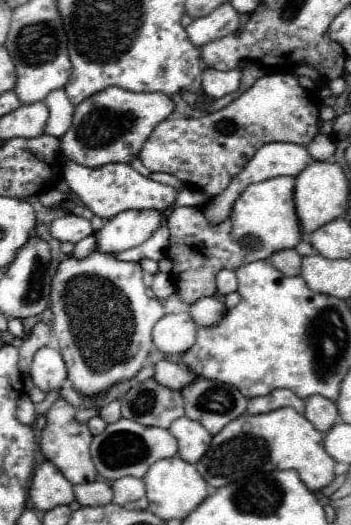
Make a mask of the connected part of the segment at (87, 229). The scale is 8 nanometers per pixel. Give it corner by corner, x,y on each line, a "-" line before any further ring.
67,213
51,223
51,235
59,241
77,243
91,233
93,233
93,227
91,227
89,219
83,219
83,217
73,215
73,213

